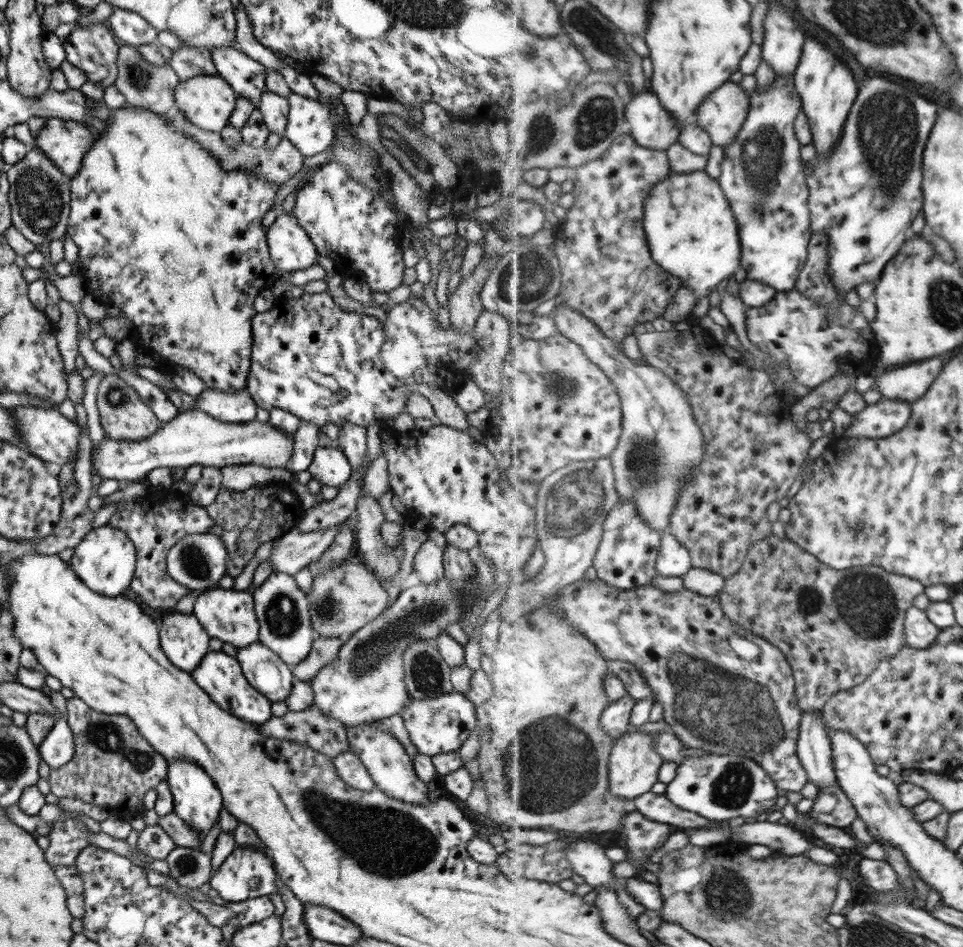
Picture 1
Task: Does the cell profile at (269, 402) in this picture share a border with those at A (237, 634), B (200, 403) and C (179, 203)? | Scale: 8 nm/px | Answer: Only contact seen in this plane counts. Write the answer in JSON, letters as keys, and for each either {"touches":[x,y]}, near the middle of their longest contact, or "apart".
{"A":"apart","B":{"touches":[250,397]},"C":{"touches":[250,349]}}

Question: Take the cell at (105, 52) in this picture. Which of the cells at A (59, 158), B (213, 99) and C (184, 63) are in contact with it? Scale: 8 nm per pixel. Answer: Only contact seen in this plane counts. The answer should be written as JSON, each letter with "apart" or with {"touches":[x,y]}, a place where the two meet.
{"A":"apart","B":"apart","C":"apart"}

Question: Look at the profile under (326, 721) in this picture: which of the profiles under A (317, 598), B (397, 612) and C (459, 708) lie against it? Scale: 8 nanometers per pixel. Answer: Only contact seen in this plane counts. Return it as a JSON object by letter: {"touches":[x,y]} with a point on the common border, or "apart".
{"A":"apart","B":{"touches":[327,715]},"C":"apart"}

